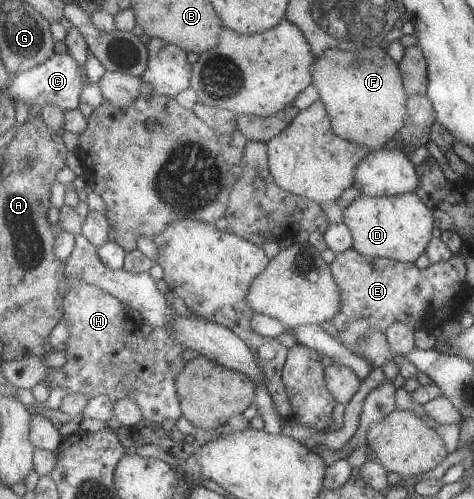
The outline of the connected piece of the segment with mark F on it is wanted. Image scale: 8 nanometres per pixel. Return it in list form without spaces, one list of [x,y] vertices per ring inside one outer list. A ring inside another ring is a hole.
[[[363,47],[354,51],[327,49],[322,57],[316,59],[314,85],[319,89],[321,100],[327,107],[335,134],[342,139],[377,151],[383,150],[387,141],[391,141],[404,129],[411,119],[408,103],[410,96],[407,94],[399,64],[383,47]]]

